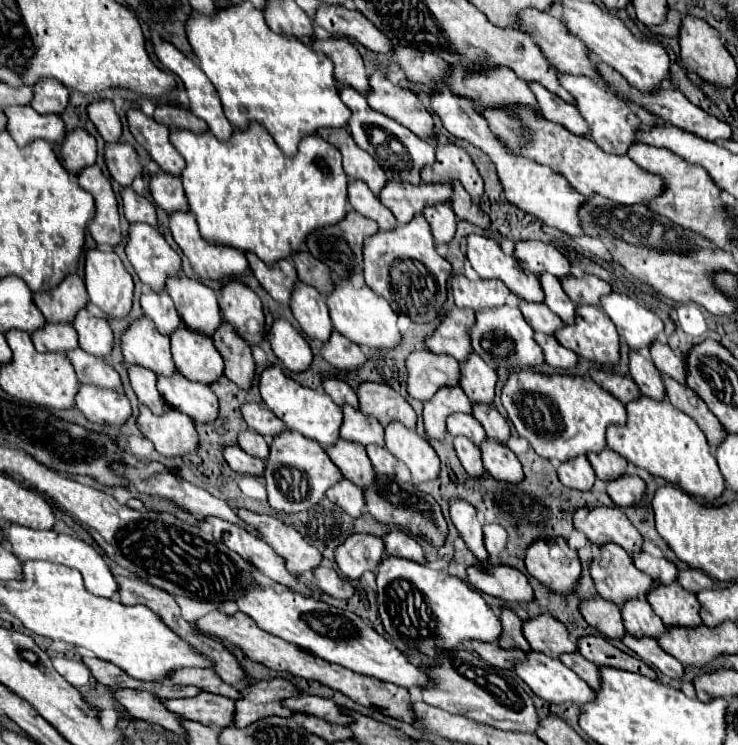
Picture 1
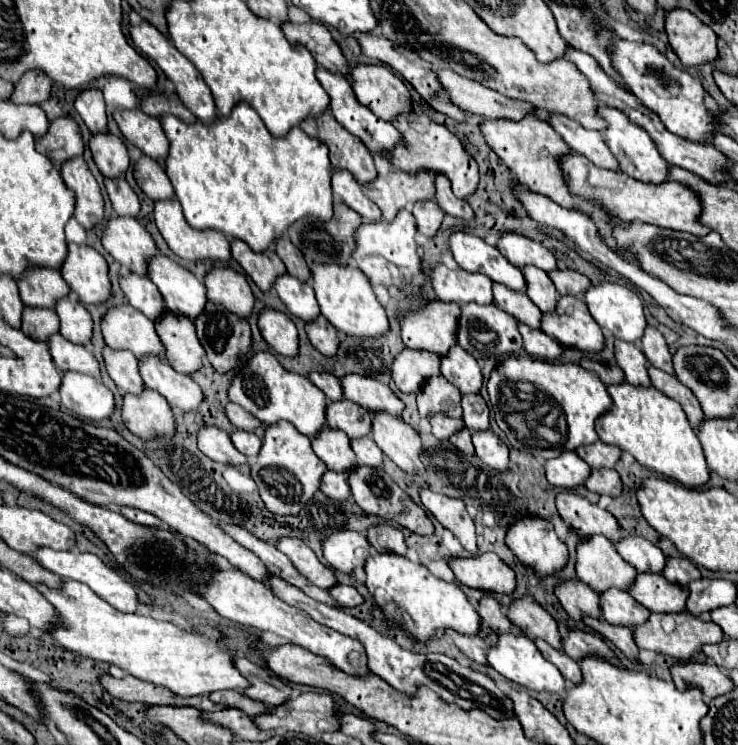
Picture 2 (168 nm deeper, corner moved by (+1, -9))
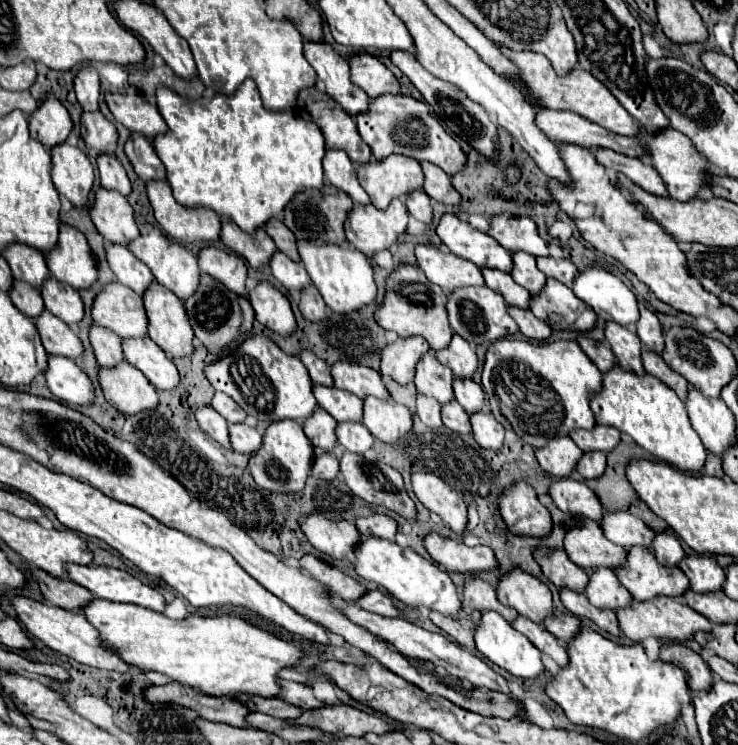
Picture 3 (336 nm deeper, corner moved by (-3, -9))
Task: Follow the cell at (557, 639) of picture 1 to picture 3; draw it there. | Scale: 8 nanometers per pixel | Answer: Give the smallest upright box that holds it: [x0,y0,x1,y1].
[498,568,554,624]

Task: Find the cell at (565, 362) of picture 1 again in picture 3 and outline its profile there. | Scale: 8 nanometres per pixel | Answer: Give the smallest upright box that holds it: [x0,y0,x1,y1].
[510,306,552,342]

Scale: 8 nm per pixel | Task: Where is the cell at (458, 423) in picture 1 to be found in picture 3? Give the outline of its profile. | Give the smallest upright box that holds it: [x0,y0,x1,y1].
[416,396,444,428]

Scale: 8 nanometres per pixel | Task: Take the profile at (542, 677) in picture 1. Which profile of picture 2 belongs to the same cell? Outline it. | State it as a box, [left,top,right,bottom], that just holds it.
[486,634,566,694]

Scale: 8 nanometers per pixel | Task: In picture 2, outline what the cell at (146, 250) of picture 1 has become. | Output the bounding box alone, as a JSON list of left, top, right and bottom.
[102,214,158,274]

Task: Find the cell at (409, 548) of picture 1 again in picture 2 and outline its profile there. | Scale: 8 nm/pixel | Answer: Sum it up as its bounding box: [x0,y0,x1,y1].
[366,522,406,554]

